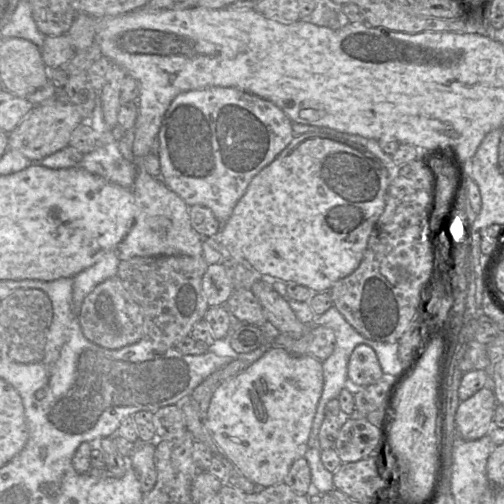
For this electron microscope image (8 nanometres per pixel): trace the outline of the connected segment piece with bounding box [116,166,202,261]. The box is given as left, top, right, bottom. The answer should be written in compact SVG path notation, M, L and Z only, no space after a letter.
M138 166L131 192L135 200L134 223L116 249L119 260L132 257L155 256L201 256L202 237L191 226L189 206L160 178L150 175L143 166Z

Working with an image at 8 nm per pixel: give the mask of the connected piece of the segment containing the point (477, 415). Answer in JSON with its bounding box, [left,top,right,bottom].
[455,387,497,440]

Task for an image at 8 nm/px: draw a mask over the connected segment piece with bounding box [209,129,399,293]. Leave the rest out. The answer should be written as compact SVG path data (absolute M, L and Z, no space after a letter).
M321 129L319 131L315 132L309 132L302 135L294 136L294 138L291 140L291 142L288 144L288 146L275 158L275 160L270 163L268 166L266 166L263 170L261 170L251 181L249 184L246 192L241 197L241 199L236 204L232 215L230 218L222 225L222 229L219 231L219 233L216 236L209 236L209 237L218 237L218 241L229 251L231 254L231 258L236 259L244 259L246 260L259 274L261 275L270 275L276 278L279 278L283 281L292 281L297 284L303 285L307 287L308 289L314 290L315 292L324 292L324 291L330 291L330 289L341 279L347 277L352 272L354 272L357 267L359 266L363 254L367 245L367 241L369 238L369 235L375 226L378 218L382 214L384 207L385 207L385 200L386 200L386 193L387 189L392 182L393 179L398 177L398 172L391 169L391 167L386 167L382 164L384 162L380 157L375 155L373 151L369 149L369 145L357 143L351 140L350 134L340 134L338 131L334 131L331 129Z

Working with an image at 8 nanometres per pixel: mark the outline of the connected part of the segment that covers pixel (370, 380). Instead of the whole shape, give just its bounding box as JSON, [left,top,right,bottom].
[348,344,383,387]

